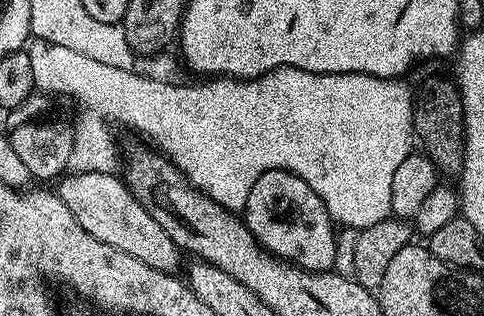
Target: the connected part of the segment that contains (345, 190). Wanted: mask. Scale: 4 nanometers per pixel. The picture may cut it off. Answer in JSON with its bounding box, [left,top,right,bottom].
[27,39,415,277]

